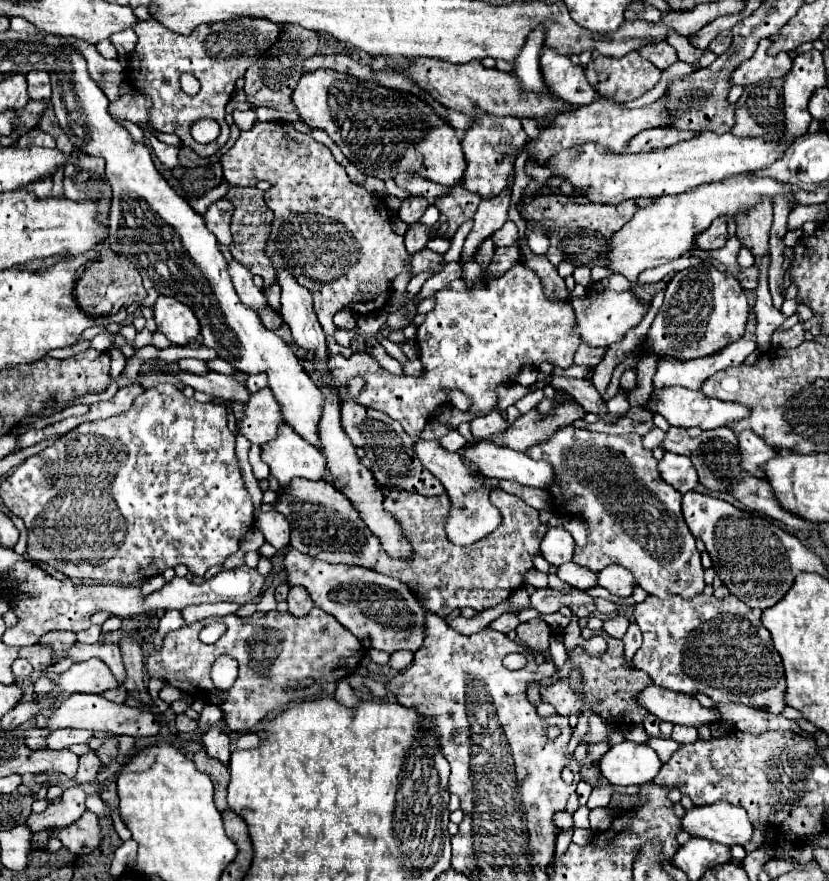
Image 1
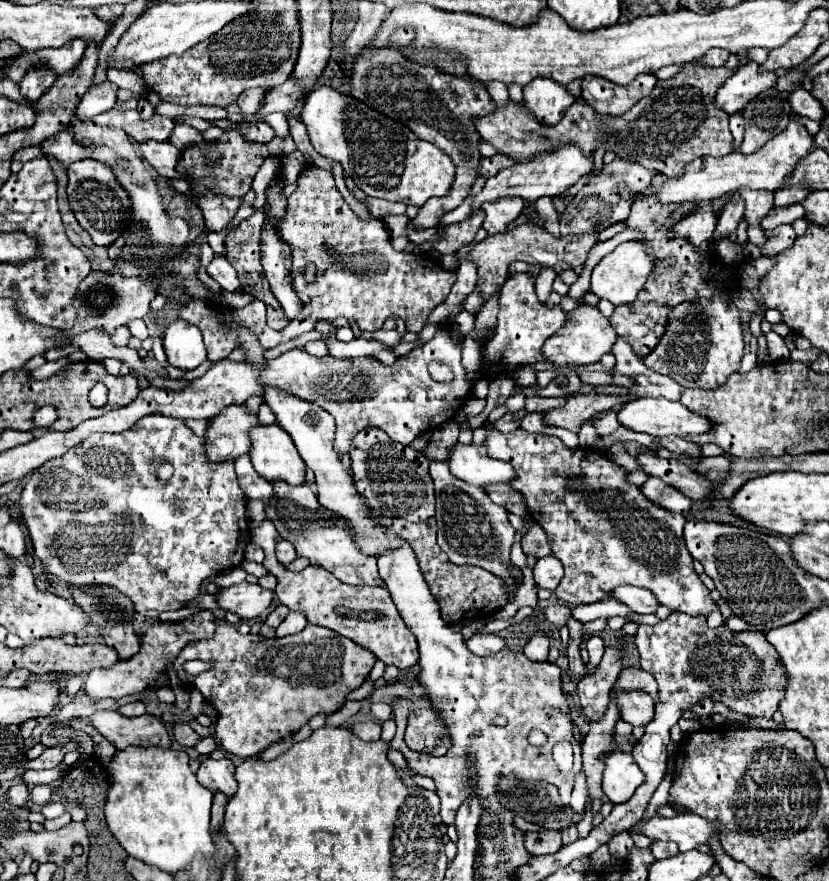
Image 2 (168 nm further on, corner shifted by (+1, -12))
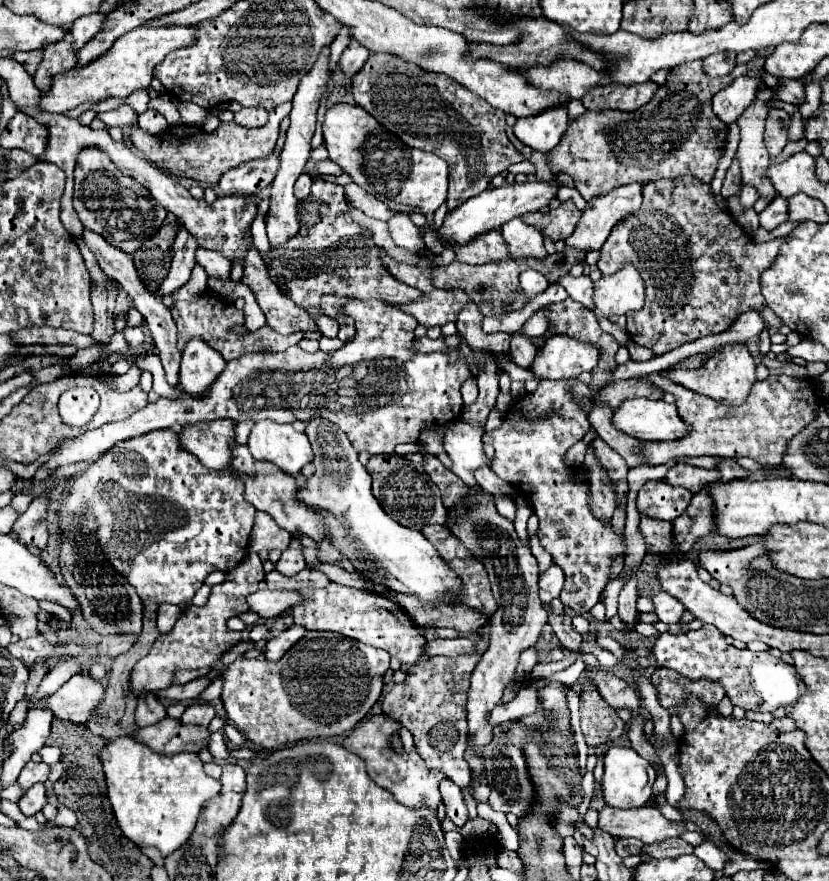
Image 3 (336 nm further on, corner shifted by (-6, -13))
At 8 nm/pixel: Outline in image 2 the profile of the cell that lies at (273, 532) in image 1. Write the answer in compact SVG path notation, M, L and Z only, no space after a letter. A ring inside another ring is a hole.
M279 541L277 543L277 561L281 565L289 565L293 559L297 557L293 545L289 545L289 541Z

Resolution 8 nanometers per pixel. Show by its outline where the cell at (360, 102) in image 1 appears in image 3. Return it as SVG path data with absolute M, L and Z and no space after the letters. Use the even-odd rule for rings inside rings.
M344 102L330 106L324 114L322 132L330 160L342 166L358 186L390 208L396 208L394 204L404 204L430 218L446 202L448 164L444 158L404 146L396 134L384 130L384 126L380 126L380 122L376 122L364 108Z

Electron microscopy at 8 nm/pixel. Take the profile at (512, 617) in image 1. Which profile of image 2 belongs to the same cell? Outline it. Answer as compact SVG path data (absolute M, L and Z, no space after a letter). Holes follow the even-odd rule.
M475 633L471 639L465 641L467 649L477 655L489 655L505 649L505 641L493 633Z

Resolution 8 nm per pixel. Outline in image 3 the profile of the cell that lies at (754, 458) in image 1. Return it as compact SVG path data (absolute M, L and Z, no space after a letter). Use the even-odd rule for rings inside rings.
M676 462L676 466L666 474L664 482L684 486L684 488L688 488L690 492L698 492L698 490L702 490L706 484L718 482L720 478L722 478L722 474L720 474L718 468L706 470L706 468L696 468L696 466L690 466L690 464Z

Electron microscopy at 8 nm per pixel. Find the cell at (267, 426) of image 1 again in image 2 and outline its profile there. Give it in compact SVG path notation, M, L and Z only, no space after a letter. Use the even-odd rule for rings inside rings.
M231 405L213 417L205 431L205 455L213 463L237 459L249 453L249 429L257 425L257 417L243 407Z

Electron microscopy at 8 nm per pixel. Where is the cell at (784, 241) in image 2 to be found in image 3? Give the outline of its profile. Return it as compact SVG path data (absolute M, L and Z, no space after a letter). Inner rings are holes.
M690 174L676 180L650 182L644 186L642 198L640 210L632 214L632 218L616 224L616 230L612 230L608 242L604 242L598 260L598 270L602 274L612 274L622 268L624 262L632 262L644 278L646 304L640 312L626 314L626 332L634 344L650 348L654 356L662 356L686 342L694 342L708 334L720 334L728 330L742 312L764 306L760 274L776 260L784 236L772 238L764 244L750 242L750 236L734 222L734 218L718 208L710 186Z

